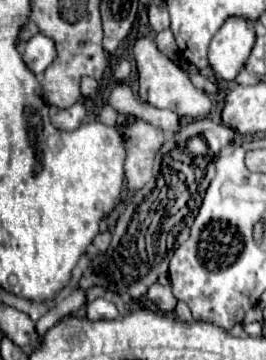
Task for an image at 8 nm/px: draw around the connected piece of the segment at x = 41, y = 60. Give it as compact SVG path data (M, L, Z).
M37 33L37 35L33 35L33 37L25 43L21 55L23 55L25 65L27 65L35 75L41 75L41 73L49 67L49 63L53 63L57 51L55 51L55 43L53 43L49 37Z

